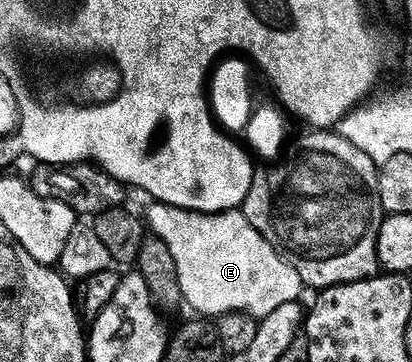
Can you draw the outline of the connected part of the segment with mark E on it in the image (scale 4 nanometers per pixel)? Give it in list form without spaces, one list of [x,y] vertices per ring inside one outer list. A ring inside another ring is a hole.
[[[157,201],[149,205],[151,207],[144,214],[145,222],[153,238],[168,245],[172,261],[176,261],[185,306],[199,311],[199,316],[221,317],[238,311],[261,321],[280,305],[303,298],[304,284],[300,273],[282,260],[280,253],[276,253],[256,229],[252,229],[241,210],[205,215]]]

